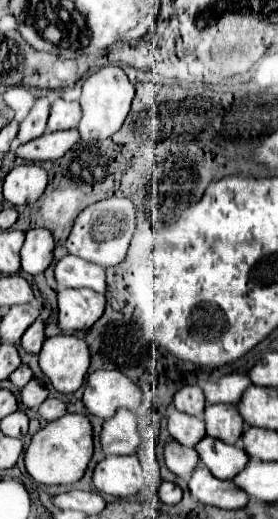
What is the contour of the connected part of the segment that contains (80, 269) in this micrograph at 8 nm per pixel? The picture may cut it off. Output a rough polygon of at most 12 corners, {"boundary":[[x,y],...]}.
{"boundary":[[74,255],[56,263],[58,287],[106,293],[106,271]]}

